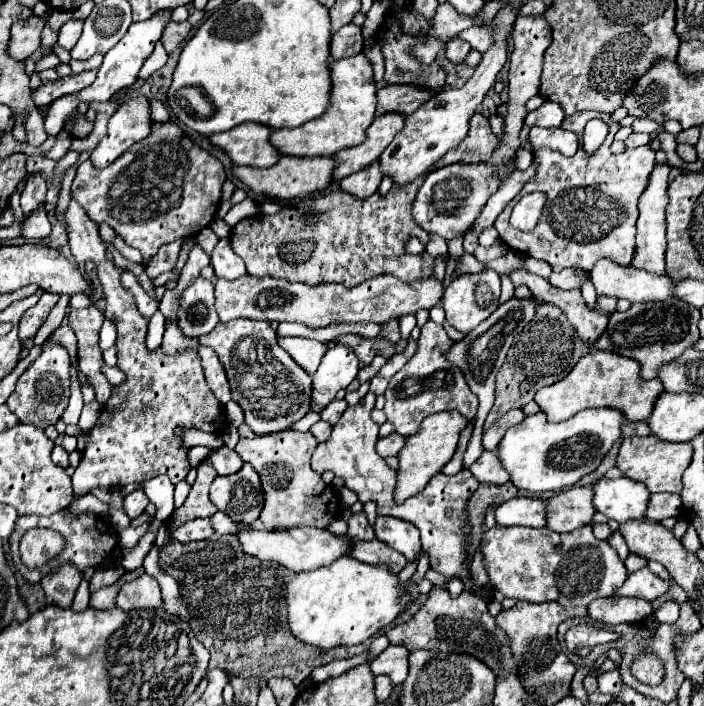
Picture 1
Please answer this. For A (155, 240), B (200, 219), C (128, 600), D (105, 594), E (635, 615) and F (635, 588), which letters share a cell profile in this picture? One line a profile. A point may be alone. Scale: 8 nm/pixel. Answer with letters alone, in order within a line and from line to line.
A B
C
D
E
F

